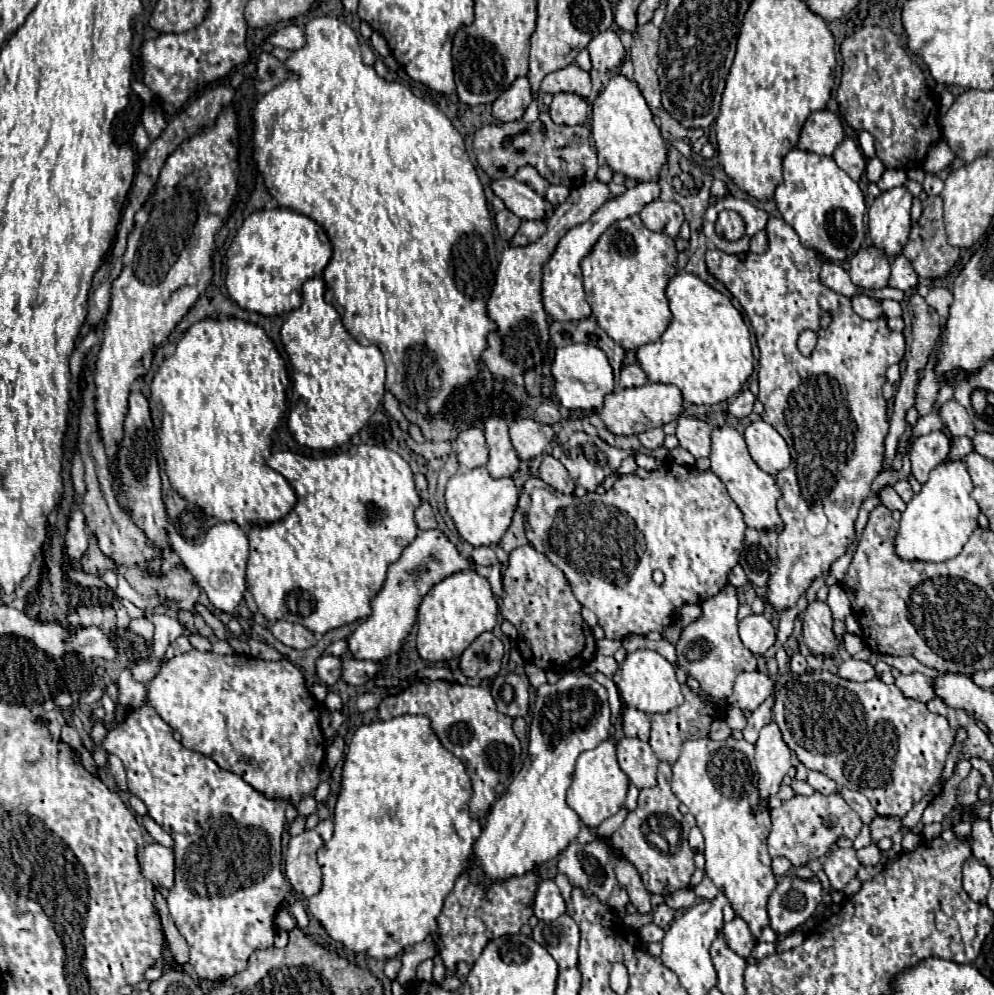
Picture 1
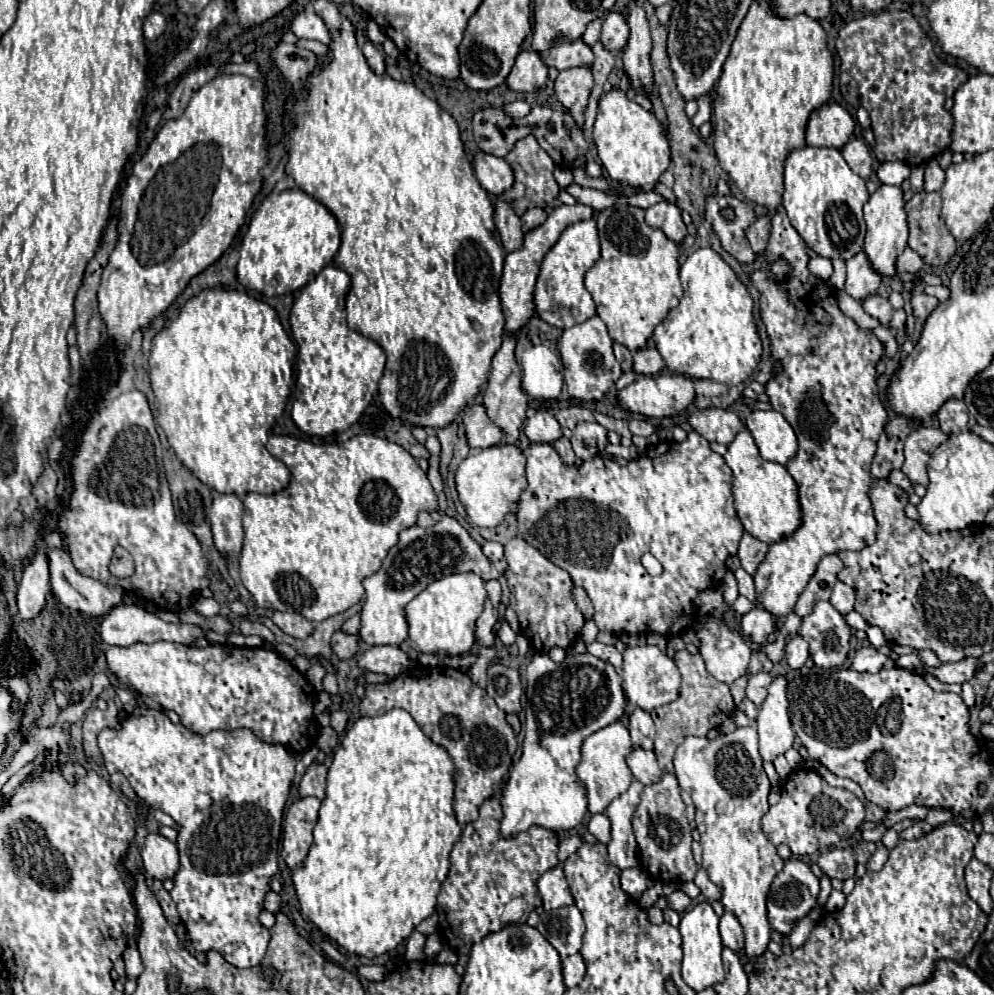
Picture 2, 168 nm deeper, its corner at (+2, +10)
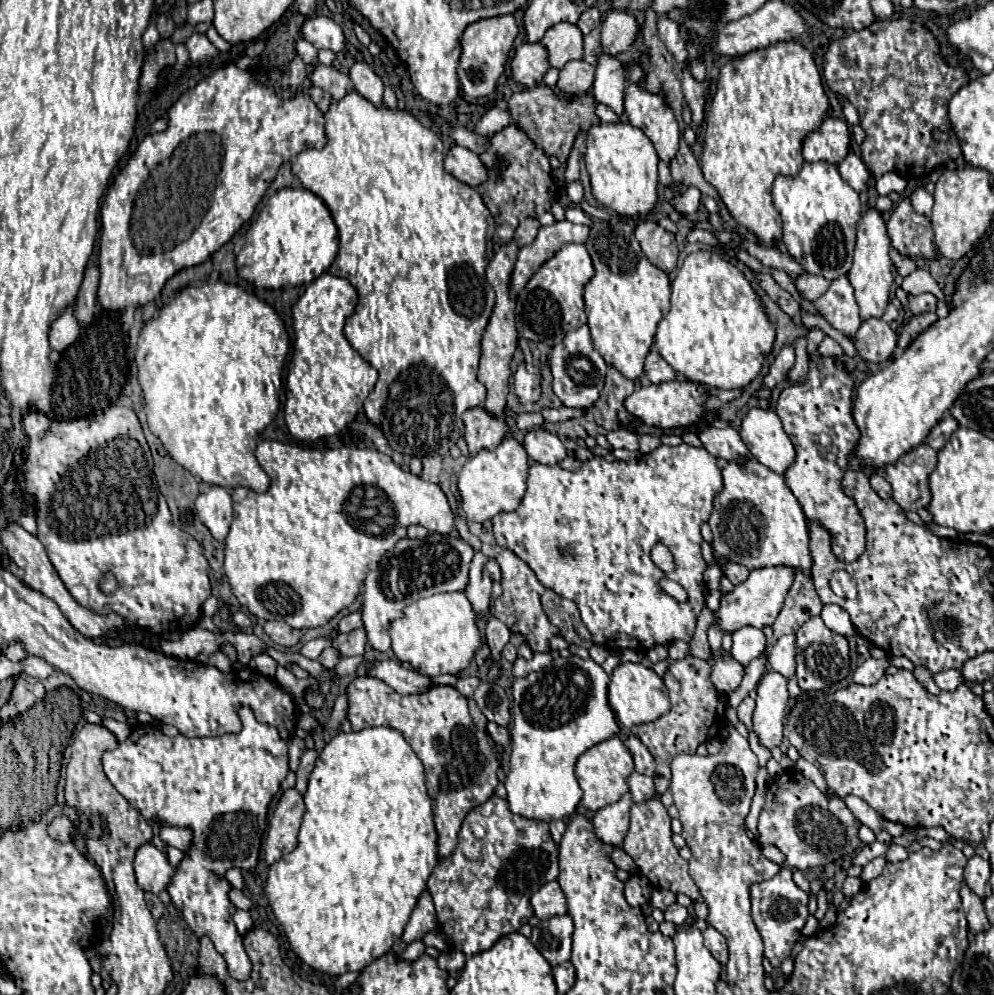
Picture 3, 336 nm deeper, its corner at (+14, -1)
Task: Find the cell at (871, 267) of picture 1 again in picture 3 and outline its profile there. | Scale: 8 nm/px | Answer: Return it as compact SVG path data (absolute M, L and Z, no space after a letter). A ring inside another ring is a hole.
M846 276L832 280L830 288L814 302L814 306L832 328L840 330L850 340L862 324L858 316L858 304L854 300L854 288Z

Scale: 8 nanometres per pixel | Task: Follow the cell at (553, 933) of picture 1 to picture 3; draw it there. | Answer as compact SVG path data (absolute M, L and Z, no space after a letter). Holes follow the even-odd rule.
M564 914L542 920L538 926L534 926L530 940L538 948L538 952L548 960L550 966L558 966L570 960L572 932L574 932L572 918Z

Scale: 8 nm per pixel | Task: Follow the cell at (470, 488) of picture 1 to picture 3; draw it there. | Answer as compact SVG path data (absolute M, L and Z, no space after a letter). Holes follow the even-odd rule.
M504 438L496 450L480 450L462 468L458 478L458 490L462 496L462 508L470 520L484 522L500 512L512 512L520 506L526 494L530 458L526 448L516 438Z

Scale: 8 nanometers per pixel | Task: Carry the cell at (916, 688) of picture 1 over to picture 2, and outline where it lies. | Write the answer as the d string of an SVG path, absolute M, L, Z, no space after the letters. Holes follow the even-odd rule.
M968 657L968 659L962 659L958 663L944 663L940 667L920 665L916 671L922 677L934 675L942 683L960 683L962 685L964 681L970 681L976 675L976 659Z

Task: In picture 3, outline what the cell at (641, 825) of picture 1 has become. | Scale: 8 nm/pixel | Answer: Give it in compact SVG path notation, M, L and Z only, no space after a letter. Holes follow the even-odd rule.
M658 798L634 804L630 810L630 830L624 838L624 852L630 854L640 868L640 872L650 880L652 886L672 890L674 894L686 894L692 898L692 902L700 902L702 894L698 886L694 884L692 876L688 874L688 862L680 858L678 848L672 844L672 832L670 832L670 816L662 802Z

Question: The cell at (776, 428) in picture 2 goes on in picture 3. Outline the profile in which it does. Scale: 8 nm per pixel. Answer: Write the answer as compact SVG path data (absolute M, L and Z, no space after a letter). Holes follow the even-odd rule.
M752 408L742 420L740 436L754 458L776 474L784 474L796 452L774 410Z

